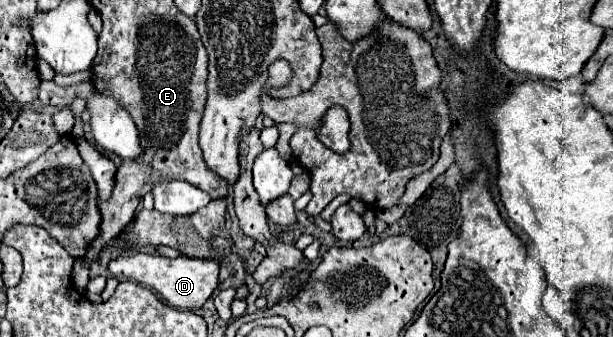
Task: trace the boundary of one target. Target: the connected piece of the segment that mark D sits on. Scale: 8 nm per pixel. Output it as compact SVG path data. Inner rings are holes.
M136 253L130 257L118 257L110 263L110 273L114 277L126 277L140 285L152 287L162 299L178 309L198 309L204 305L210 295L220 287L220 261L218 259L196 259L196 257L162 257L162 255L144 255ZM210 289L210 291L206 291ZM214 289L214 291L212 291Z

